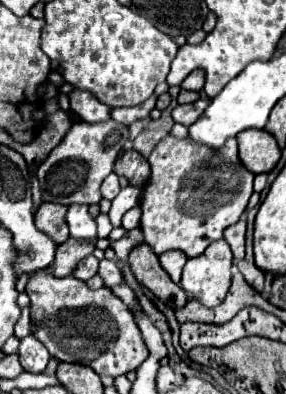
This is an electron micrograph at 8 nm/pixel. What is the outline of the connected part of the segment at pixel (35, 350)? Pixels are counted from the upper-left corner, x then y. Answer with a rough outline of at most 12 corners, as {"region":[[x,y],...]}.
{"region":[[35,338],[19,344],[19,362],[25,372],[39,374],[47,368],[49,352]]}

